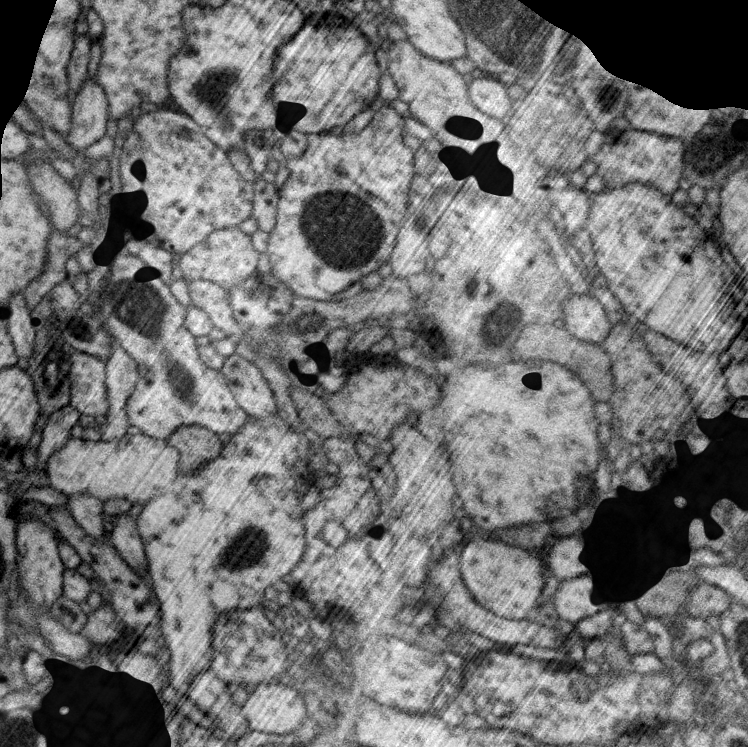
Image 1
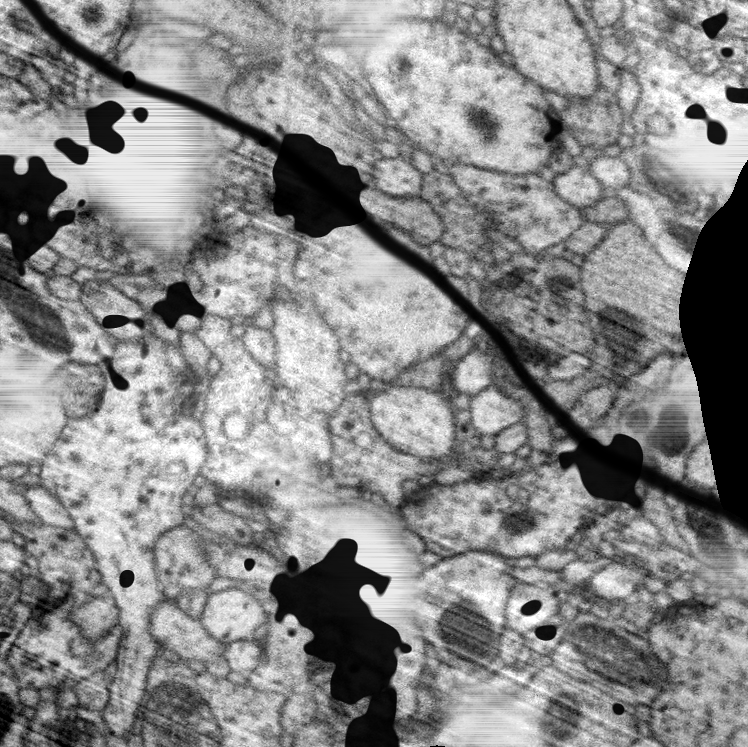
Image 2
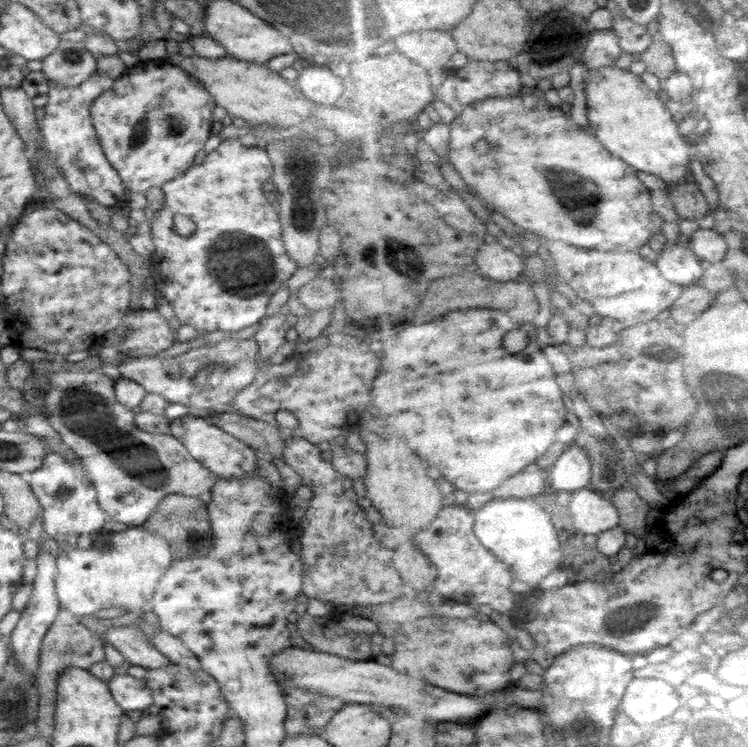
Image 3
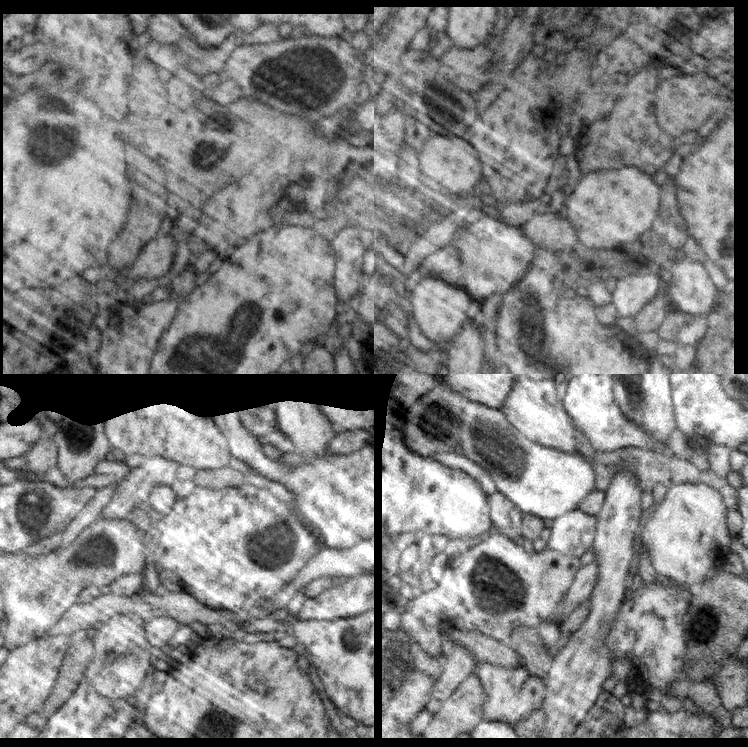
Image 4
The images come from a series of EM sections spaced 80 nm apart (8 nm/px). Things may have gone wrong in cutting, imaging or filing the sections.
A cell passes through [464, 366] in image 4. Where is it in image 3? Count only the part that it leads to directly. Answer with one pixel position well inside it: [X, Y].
[683, 664]

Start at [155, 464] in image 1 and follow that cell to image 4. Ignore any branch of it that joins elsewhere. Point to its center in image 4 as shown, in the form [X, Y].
[687, 532]

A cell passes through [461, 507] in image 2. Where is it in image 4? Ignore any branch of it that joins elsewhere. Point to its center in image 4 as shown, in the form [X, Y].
[554, 346]

